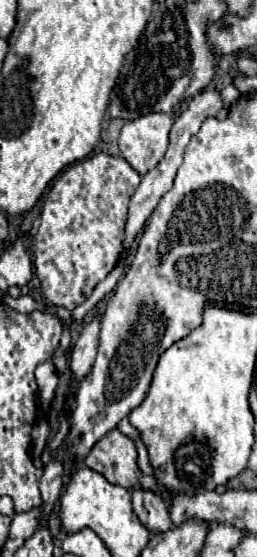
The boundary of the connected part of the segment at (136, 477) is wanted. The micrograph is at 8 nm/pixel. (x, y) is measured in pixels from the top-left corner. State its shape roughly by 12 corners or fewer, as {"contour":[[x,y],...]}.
{"contour":[[108,431],[84,463],[110,483],[156,491],[142,475],[132,439]]}

